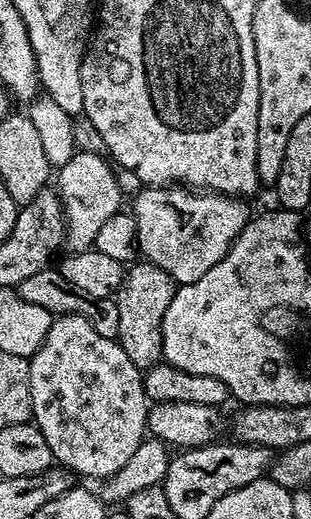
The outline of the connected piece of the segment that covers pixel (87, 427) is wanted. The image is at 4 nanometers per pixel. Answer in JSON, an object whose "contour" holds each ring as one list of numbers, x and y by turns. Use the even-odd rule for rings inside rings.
{"contour":[[81,314,54,317,47,340,29,359,29,387,33,405,32,421,43,432,54,459,74,475,104,480,115,476,147,437,150,403,145,396,143,372,123,352,116,338,99,336]]}

